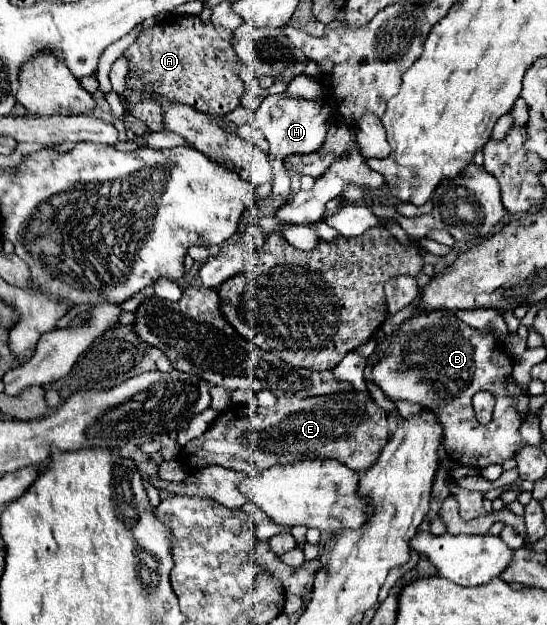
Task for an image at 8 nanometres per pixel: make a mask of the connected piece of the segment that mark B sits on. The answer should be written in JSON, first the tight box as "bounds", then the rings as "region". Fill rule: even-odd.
{"bounds":[371,310,529,468],"region":[[[433,310],[433,312],[423,312],[423,314],[417,314],[409,320],[405,320],[393,332],[379,362],[373,364],[373,368],[371,368],[371,382],[375,386],[379,386],[385,392],[385,396],[391,398],[393,402],[405,400],[405,402],[421,404],[423,408],[431,410],[437,416],[439,424],[443,426],[445,450],[455,464],[485,468],[489,464],[503,464],[507,458],[513,458],[515,450],[523,442],[517,430],[527,416],[529,398],[513,382],[511,368],[513,368],[513,358],[503,350],[503,346],[489,332],[479,332],[479,330],[467,326],[453,312]],[[479,390],[491,392],[497,400],[493,420],[485,426],[481,426],[475,420],[475,412],[473,412],[473,404],[471,404],[473,394]]]}

